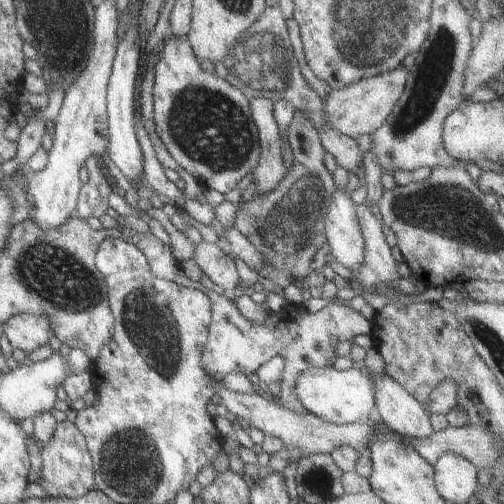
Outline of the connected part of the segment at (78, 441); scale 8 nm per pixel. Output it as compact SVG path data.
M68 421L58 422L49 442L42 442L39 453L39 476L35 480L45 490L46 497L79 498L94 488L91 457L79 430Z

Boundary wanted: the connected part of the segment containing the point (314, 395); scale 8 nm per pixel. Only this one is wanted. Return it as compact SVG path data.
M352 364L347 370L335 370L333 367L311 368L303 370L302 374L294 379L293 396L299 399L306 413L320 418L323 422L333 424L363 422L371 417L373 410L373 380L367 374L367 368L358 364Z

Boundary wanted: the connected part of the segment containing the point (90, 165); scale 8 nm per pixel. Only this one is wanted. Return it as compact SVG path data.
M96 155L89 156L84 166L88 172L88 180L80 186L77 200L71 218L77 218L81 222L94 221L105 213L108 207L107 197L115 190L114 183L104 172Z

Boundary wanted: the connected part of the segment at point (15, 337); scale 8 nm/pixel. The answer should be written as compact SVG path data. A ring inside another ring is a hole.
M27 313L10 316L2 324L3 336L7 338L11 348L23 350L25 353L48 345L50 338L55 336L51 332L51 326L43 318Z

